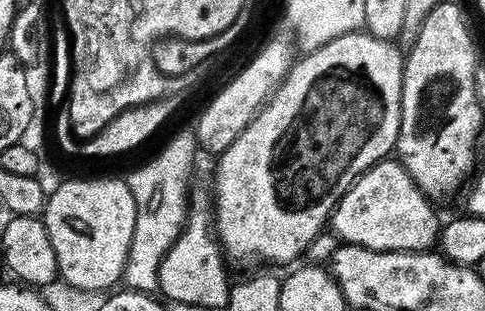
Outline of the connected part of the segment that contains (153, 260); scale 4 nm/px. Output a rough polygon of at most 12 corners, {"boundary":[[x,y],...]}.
{"boundary":[[175,135],[126,176],[135,202],[123,269],[133,291],[159,291],[158,267],[187,216],[197,152]]}

